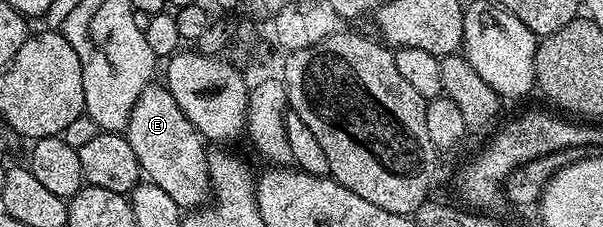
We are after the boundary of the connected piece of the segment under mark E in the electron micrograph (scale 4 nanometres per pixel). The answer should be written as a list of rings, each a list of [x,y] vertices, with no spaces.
[[[149,85],[130,113],[126,137],[134,157],[138,157],[143,178],[158,185],[182,209],[199,209],[209,202],[212,182],[208,172],[209,148],[203,135],[178,109],[178,101],[168,92],[167,86]]]

